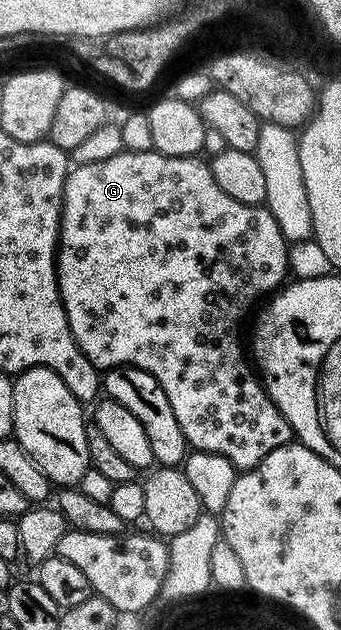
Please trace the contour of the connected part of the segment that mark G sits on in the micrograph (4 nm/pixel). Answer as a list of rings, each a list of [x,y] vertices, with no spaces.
[[[123,149],[116,156],[108,156],[108,160],[98,160],[96,164],[83,166],[75,165],[66,175],[62,223],[58,229],[58,287],[64,312],[68,316],[68,328],[80,352],[88,356],[88,360],[99,372],[108,371],[113,366],[135,366],[156,376],[160,388],[164,388],[164,393],[172,403],[176,420],[180,420],[180,428],[184,428],[187,447],[224,456],[224,460],[228,460],[239,472],[256,468],[256,464],[260,464],[260,460],[264,460],[268,452],[287,446],[294,438],[293,428],[270,399],[270,393],[263,386],[261,377],[252,369],[247,347],[245,350],[238,339],[238,333],[242,330],[238,321],[250,309],[255,309],[254,301],[273,295],[287,278],[288,243],[280,232],[280,224],[276,224],[265,205],[249,206],[240,204],[240,200],[232,200],[232,196],[228,196],[228,192],[224,192],[224,188],[216,184],[209,165],[201,157],[168,156],[155,149],[144,152]]]

